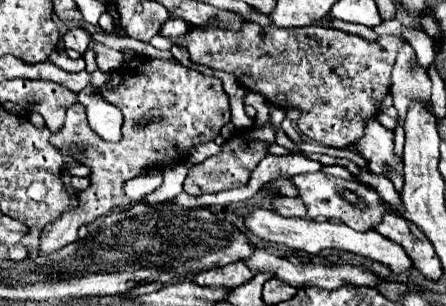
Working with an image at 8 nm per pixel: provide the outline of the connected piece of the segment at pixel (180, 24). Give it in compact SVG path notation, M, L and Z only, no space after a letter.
M171 19L169 23L165 23L165 27L161 27L161 35L183 35L189 29L189 23L183 19Z

